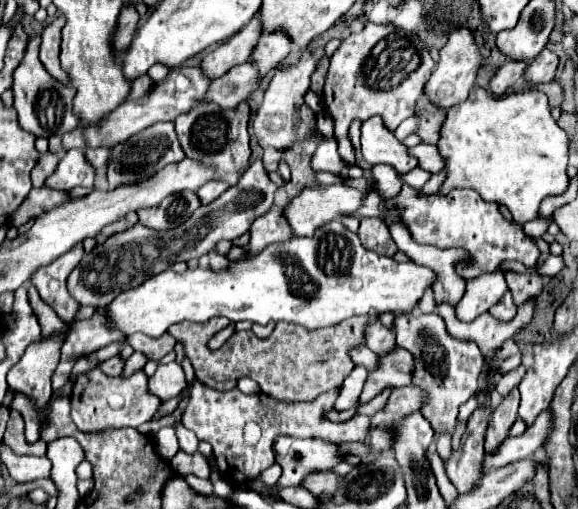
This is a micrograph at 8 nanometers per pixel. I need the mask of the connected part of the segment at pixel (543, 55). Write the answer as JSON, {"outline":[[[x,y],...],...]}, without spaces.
{"outline":[[[543,49],[525,69],[525,79],[531,83],[549,83],[555,79],[559,65],[559,55],[553,53],[551,49]]]}

